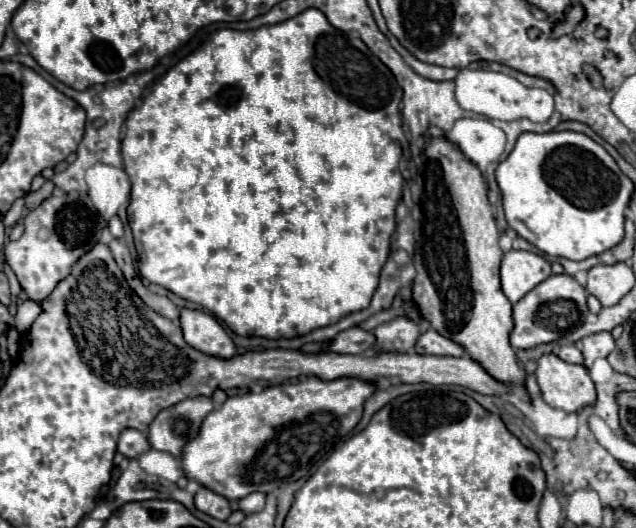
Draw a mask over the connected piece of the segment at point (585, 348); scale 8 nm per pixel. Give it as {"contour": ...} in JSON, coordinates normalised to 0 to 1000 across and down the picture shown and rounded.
{"contour":[[[942,629],[942,633],[929,633],[923,640],[914,644],[914,667],[920,678],[920,693],[926,697],[939,678],[951,678],[961,663],[967,659],[967,644],[961,640],[958,629]]]}

